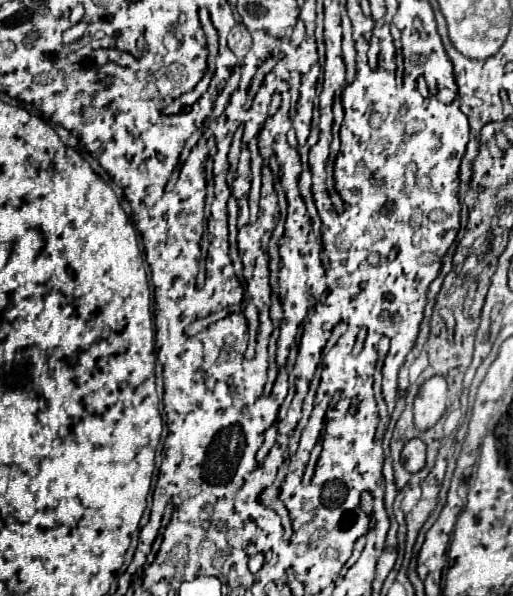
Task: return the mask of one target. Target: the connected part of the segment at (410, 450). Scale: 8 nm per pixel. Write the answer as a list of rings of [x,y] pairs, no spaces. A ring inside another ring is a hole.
[[[412,438],[404,444],[402,462],[408,472],[418,472],[426,462],[426,444],[418,438]]]

